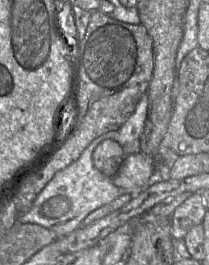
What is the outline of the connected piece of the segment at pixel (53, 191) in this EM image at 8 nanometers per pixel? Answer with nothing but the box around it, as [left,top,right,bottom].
[17,136,123,237]

